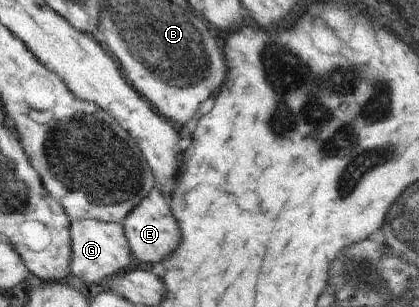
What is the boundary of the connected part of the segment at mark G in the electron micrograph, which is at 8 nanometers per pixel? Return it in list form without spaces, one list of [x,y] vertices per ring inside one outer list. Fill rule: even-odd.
[[[72,219],[69,224],[71,237],[71,273],[79,277],[83,285],[102,285],[115,275],[124,274],[128,269],[136,267],[138,260],[133,256],[133,251],[127,243],[125,231],[121,224],[101,223],[92,219]]]

